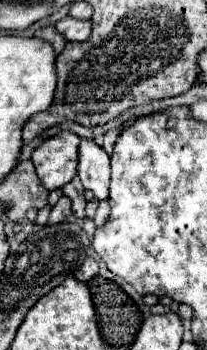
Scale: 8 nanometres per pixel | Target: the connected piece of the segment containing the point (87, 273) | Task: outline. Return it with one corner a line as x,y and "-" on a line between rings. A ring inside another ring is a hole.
88,257
88,259
82,263
82,267
74,273
74,277
76,277
78,281
84,281
84,283
86,283
86,281
90,281
96,273
98,273
98,263

